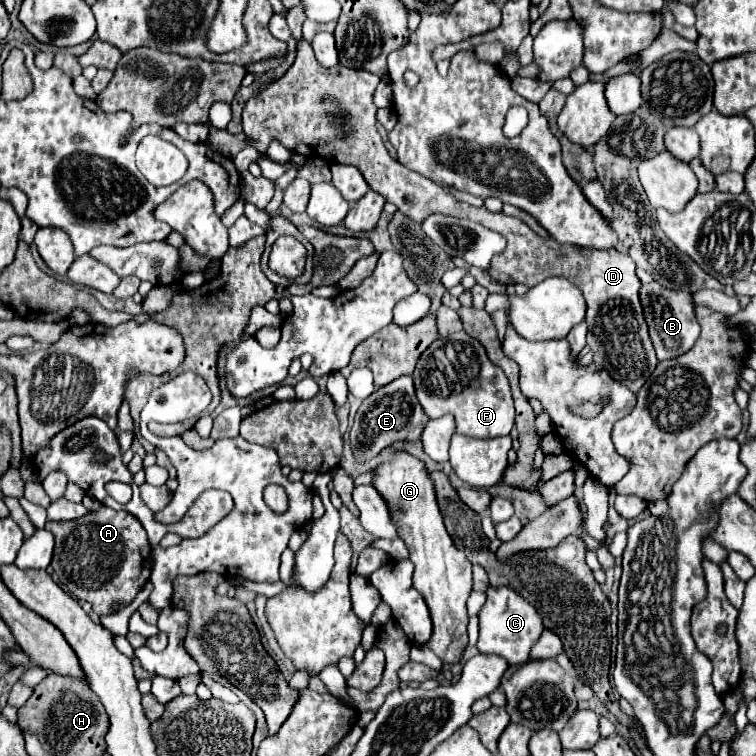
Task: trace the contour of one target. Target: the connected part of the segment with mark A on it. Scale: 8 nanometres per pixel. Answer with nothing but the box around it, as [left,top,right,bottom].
[45,506,151,614]

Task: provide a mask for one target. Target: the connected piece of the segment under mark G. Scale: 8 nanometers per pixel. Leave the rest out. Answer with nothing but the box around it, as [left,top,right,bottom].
[373,454,473,664]

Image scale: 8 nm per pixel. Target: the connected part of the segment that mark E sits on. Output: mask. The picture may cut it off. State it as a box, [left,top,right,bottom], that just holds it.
[349,376,427,462]

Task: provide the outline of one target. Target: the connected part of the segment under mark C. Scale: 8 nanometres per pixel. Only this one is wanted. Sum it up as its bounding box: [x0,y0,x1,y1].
[477,586,545,666]

